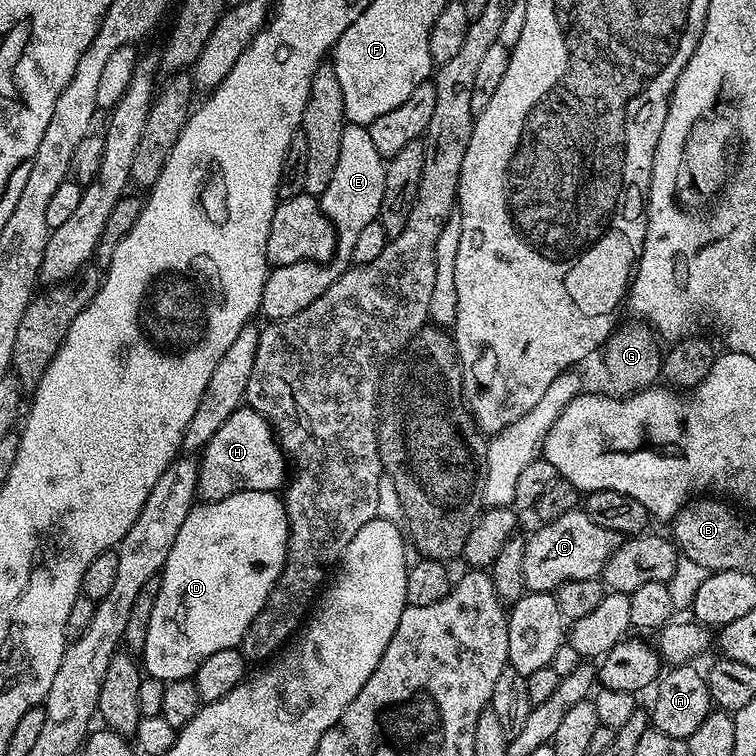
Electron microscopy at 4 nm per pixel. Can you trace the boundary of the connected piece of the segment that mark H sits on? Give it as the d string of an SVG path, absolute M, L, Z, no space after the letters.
M241 406L226 418L199 453L196 494L207 502L226 498L231 492L279 493L289 476L290 464L280 449L272 425L262 413Z

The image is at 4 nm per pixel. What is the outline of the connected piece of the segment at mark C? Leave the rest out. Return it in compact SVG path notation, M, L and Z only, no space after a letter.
M583 510L567 512L562 518L541 523L539 527L532 537L527 537L526 556L522 558L522 578L525 589L530 592L555 593L556 587L568 580L597 579L610 554L622 542L617 532L598 526Z

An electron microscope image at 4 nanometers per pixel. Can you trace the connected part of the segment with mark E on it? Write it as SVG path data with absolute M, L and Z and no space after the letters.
M345 123L342 130L342 150L338 150L338 162L330 177L330 186L318 198L320 209L328 215L336 227L336 255L327 262L303 260L290 266L273 267L272 273L265 275L260 289L260 312L268 315L269 321L285 320L298 310L306 310L314 298L326 294L330 286L352 264L354 241L370 222L378 219L382 206L384 189L384 166L386 160L378 154L367 127L362 124Z

